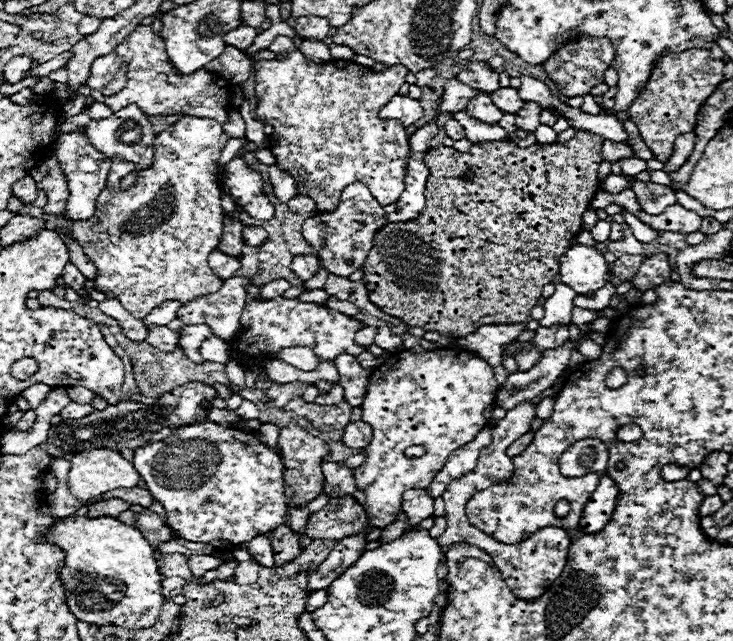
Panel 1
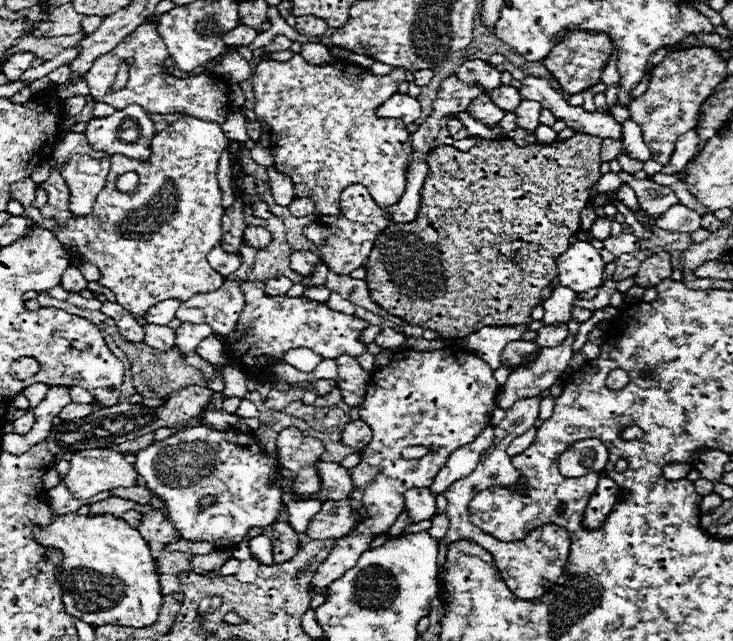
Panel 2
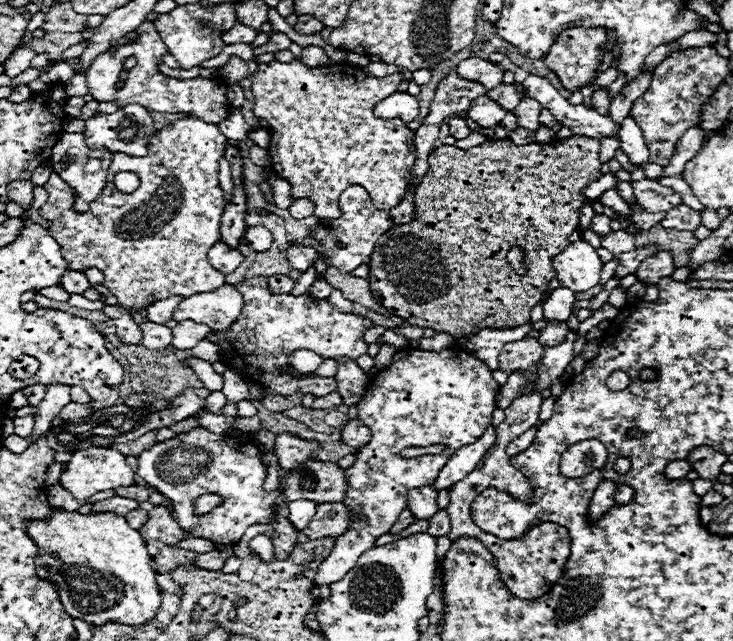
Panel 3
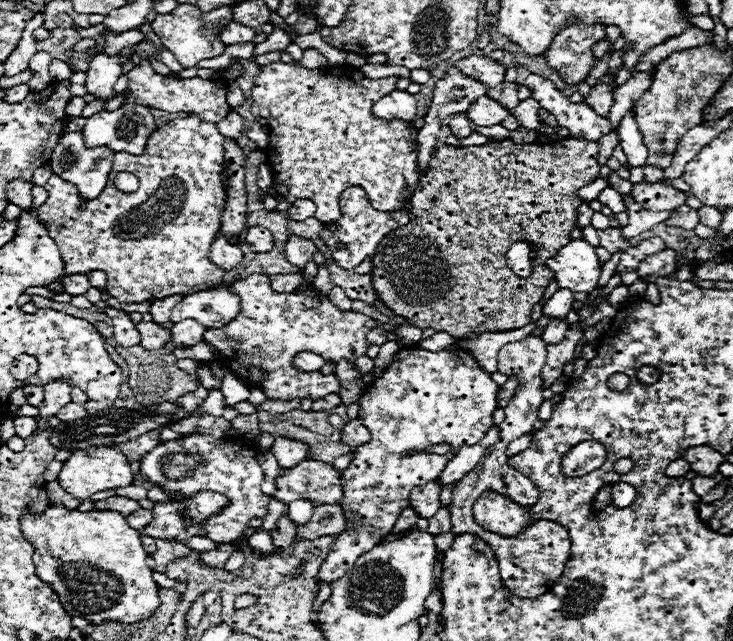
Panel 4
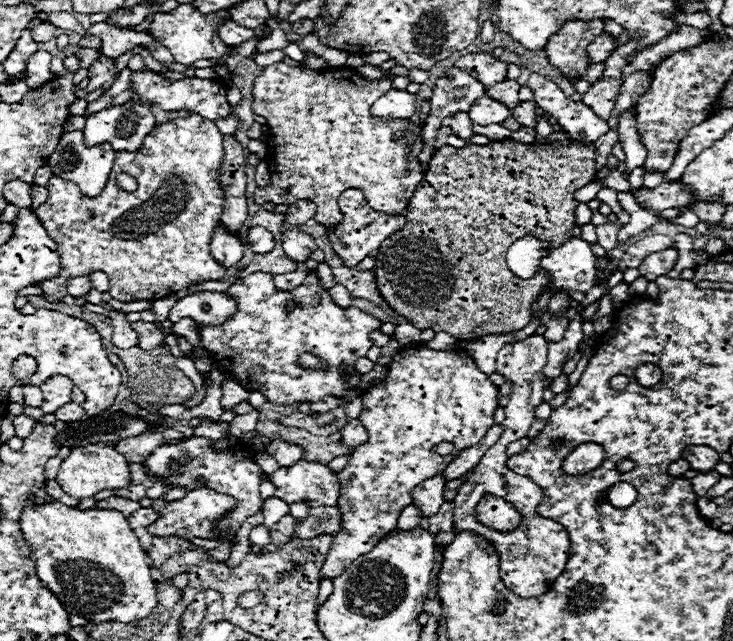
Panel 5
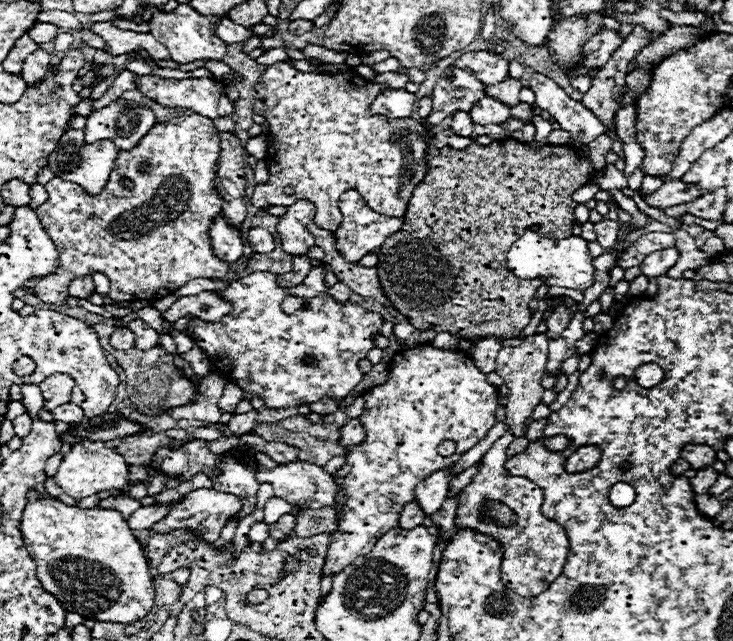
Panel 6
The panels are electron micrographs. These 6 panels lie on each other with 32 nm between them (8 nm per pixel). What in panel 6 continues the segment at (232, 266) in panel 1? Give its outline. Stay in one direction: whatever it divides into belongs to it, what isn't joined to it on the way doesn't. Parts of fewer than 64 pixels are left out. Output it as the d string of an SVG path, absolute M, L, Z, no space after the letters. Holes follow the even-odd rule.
M222 212L210 224L210 240L212 240L212 246L214 246L216 254L220 254L220 258L224 258L228 264L238 262L244 254L242 252L244 242L242 242L240 230L230 226Z

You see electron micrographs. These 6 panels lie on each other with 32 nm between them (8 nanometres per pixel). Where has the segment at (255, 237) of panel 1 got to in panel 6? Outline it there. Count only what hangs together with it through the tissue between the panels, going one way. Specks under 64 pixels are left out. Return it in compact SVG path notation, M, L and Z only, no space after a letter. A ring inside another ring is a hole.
M252 228L248 232L248 242L250 242L252 250L258 252L258 254L268 254L268 252L274 250L274 238L264 228Z

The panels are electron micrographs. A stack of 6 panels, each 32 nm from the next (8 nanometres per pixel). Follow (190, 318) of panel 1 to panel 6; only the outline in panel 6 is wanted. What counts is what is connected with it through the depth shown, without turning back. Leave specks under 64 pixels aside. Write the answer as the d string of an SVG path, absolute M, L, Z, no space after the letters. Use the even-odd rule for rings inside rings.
M200 292L196 296L184 296L178 298L166 312L164 312L164 320L168 322L176 322L178 318L190 314L196 318L202 318L206 322L220 322L220 318L224 314L230 312L228 302L224 302L220 296L212 294L212 292Z

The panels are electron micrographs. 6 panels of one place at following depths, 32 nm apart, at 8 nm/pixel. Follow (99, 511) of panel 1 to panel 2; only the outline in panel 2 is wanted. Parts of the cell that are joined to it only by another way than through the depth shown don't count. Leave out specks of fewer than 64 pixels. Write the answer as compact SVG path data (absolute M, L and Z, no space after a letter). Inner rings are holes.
M112 496L108 500L90 504L90 514L116 514L116 516L122 516L124 512L132 510L134 506L136 506L136 502L132 502L132 500L124 500L124 498Z

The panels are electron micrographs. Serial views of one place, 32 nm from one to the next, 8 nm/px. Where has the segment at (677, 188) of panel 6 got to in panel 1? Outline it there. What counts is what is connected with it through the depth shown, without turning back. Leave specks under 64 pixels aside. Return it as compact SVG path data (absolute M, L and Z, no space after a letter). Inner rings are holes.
M627 176L627 178L632 184L632 190L638 196L642 210L648 214L660 214L668 206L678 202L676 194L672 194L672 188L668 186L660 186L654 182L640 182L640 180L634 180L632 176Z

